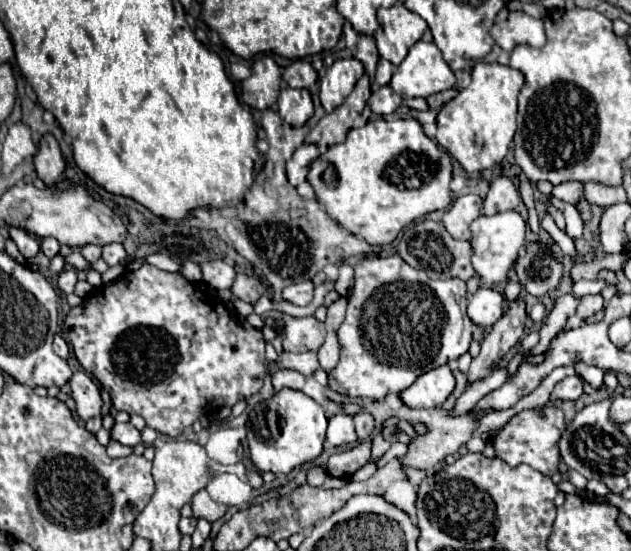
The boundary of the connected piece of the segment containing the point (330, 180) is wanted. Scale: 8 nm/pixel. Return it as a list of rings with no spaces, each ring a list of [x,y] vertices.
[[[393,114],[370,119],[364,128],[354,128],[348,132],[346,140],[328,148],[326,154],[316,158],[308,172],[308,182],[314,186],[318,202],[324,204],[326,212],[346,230],[364,238],[372,246],[390,244],[398,232],[412,220],[426,216],[434,210],[444,210],[452,202],[452,160],[438,148],[438,144],[428,138],[422,124],[414,118],[398,119]]]

